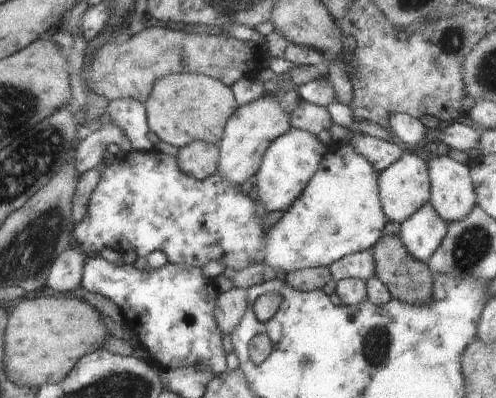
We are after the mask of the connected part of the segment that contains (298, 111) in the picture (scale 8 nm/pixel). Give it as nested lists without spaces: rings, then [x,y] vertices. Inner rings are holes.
[[[301,97],[289,115],[292,127],[317,136],[325,136],[333,122],[325,106],[312,104]]]

